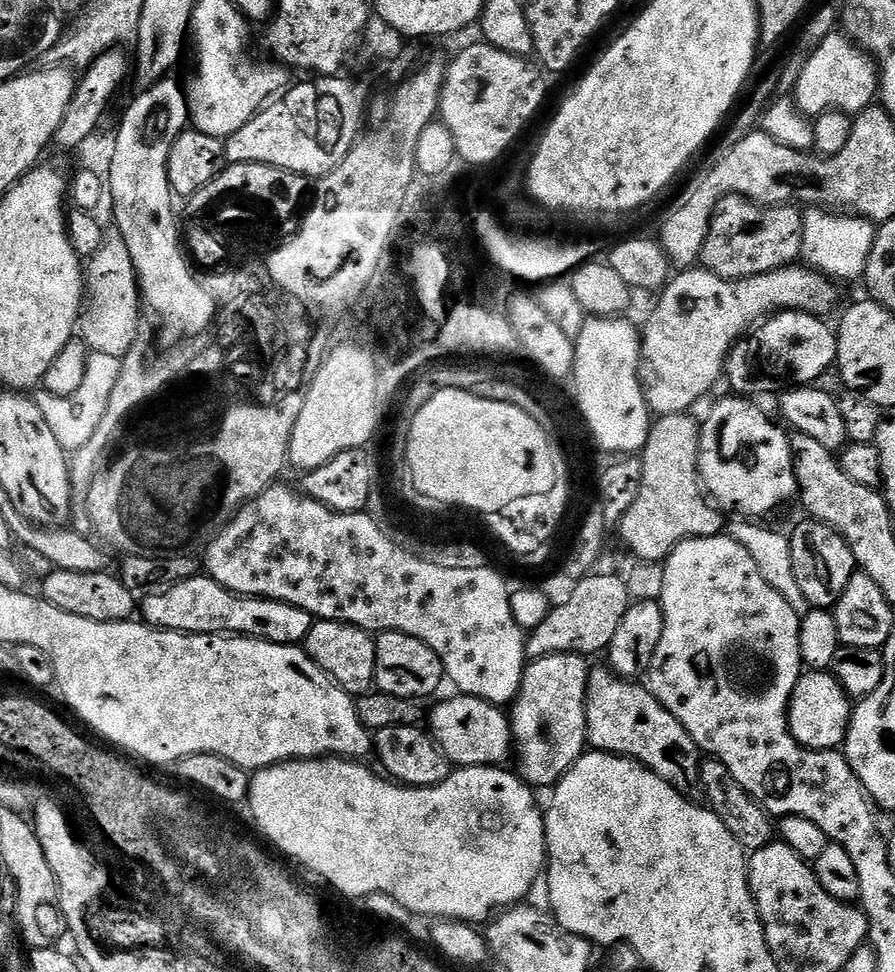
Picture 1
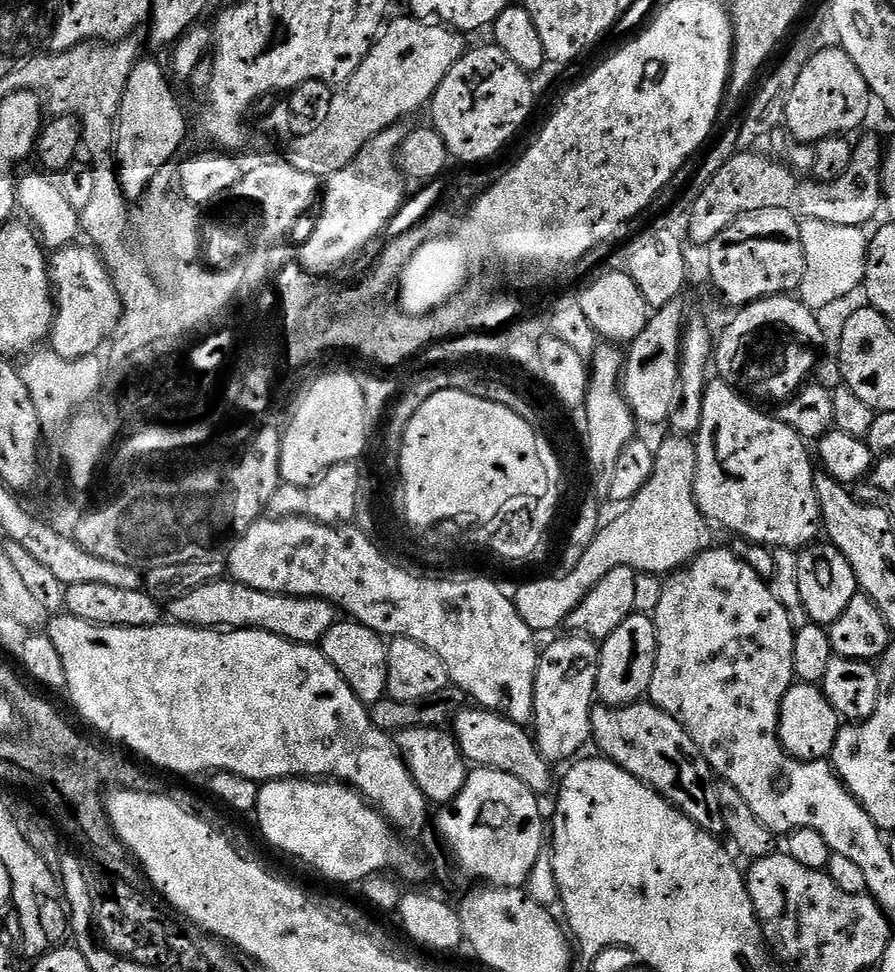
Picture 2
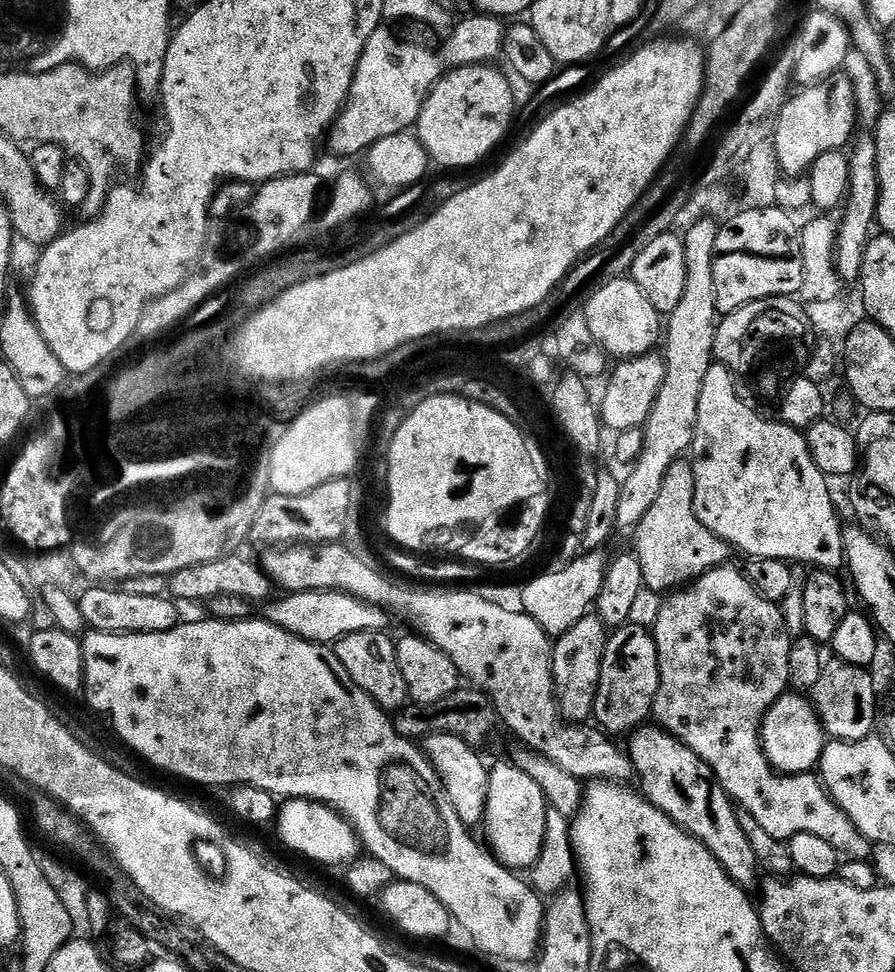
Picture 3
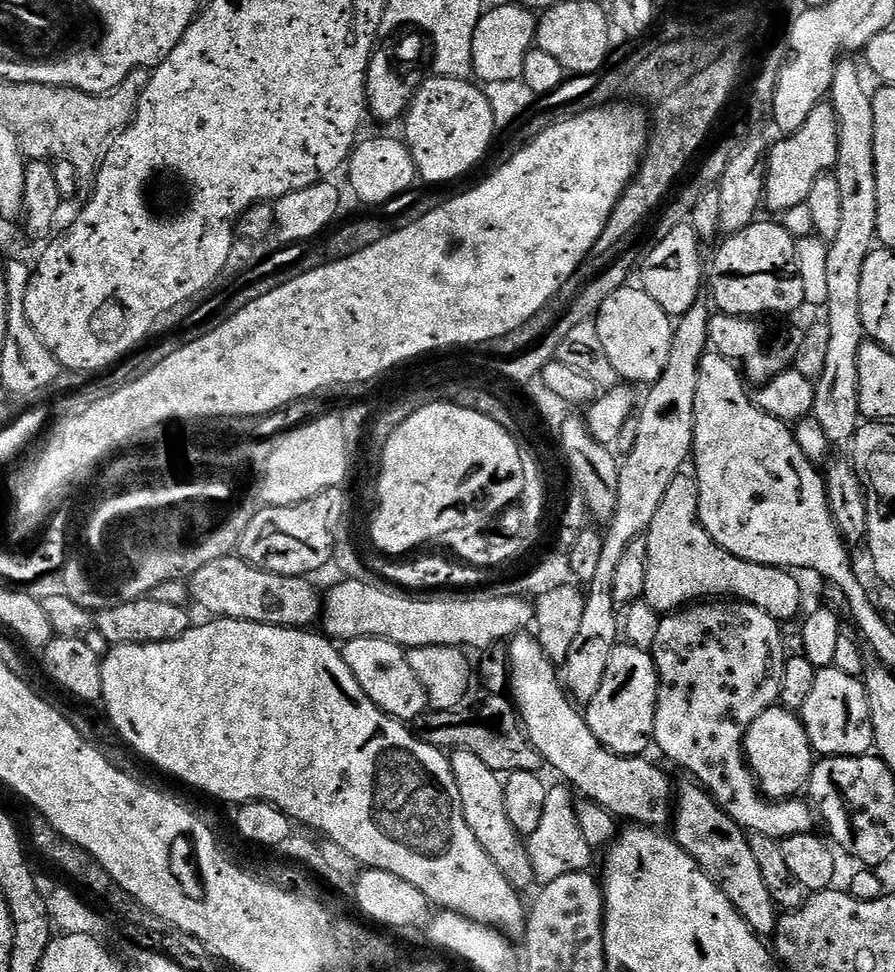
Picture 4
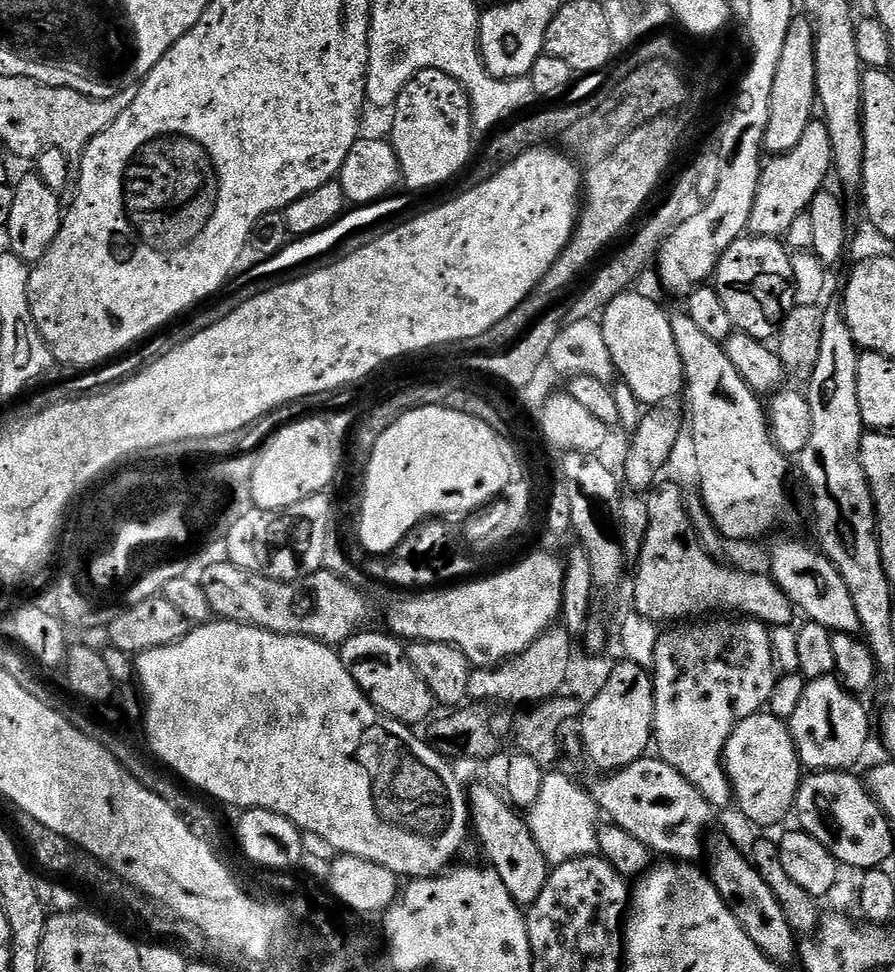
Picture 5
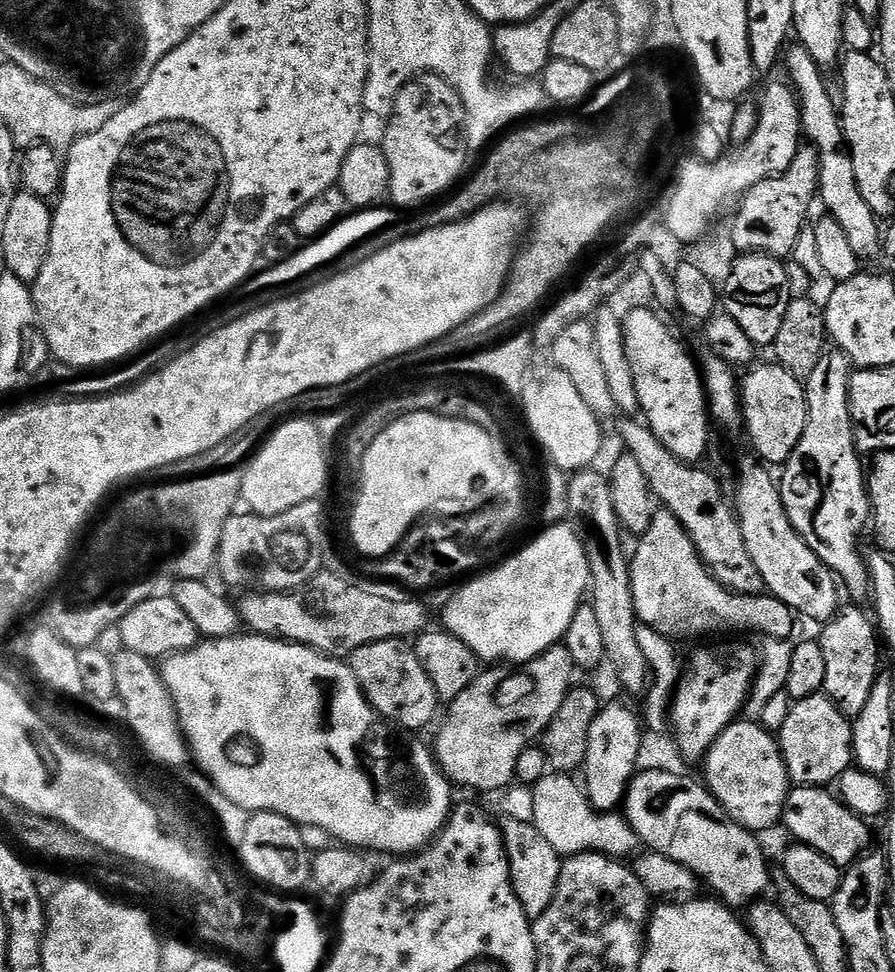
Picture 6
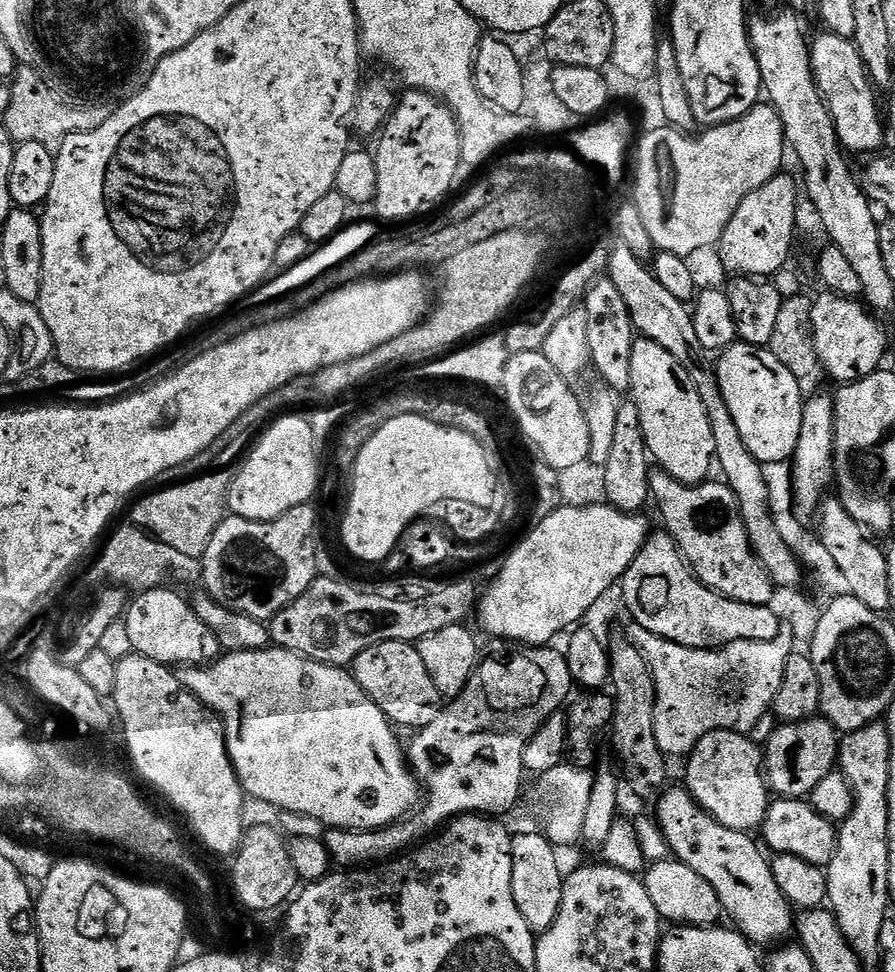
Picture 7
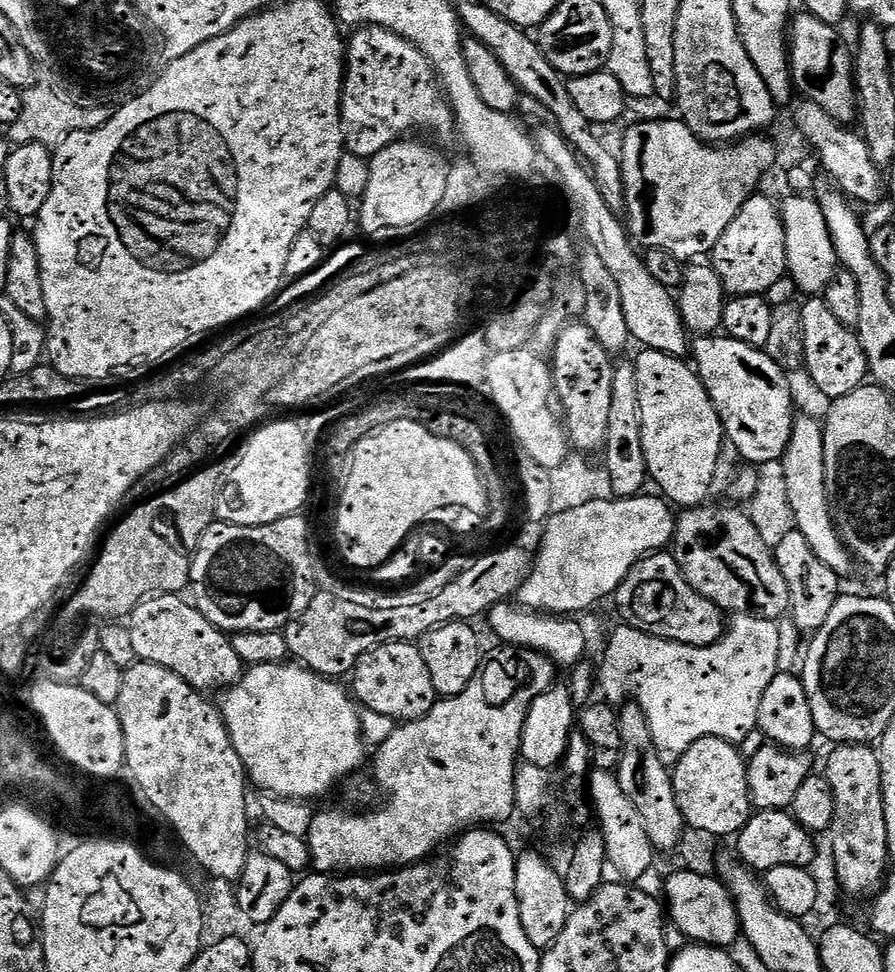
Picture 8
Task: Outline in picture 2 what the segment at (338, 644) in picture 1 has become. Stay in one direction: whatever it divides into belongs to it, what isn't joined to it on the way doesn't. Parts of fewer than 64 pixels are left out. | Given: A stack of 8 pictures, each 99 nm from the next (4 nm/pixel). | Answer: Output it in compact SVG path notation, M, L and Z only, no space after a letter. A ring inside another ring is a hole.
M340 618L337 619L334 626L330 626L330 630L326 630L318 647L330 662L330 666L334 666L334 670L338 670L338 674L342 674L342 678L346 678L350 690L354 690L356 697L366 706L371 706L385 699L388 691L388 645L389 641L374 630L370 630L370 626L362 626L351 618Z

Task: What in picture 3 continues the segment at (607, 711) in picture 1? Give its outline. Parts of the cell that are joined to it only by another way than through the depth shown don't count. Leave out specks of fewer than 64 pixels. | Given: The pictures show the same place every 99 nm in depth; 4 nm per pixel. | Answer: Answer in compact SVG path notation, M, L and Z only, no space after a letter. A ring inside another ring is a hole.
M659 726L648 727L637 728L627 737L628 744L626 743L628 760L632 764L635 779L637 781L640 779L638 788L644 799L652 803L658 810L662 810L662 814L666 814L680 828L687 830L700 842L718 860L726 870L728 877L736 885L744 890L750 889L752 883L754 883L753 885L757 883L758 865L754 858L754 850L750 847L750 841L746 839L746 834L742 834L742 826L738 826L737 809L734 807L734 802L724 793L724 788L716 780L710 766L706 766L706 762L702 762L679 738L665 732Z

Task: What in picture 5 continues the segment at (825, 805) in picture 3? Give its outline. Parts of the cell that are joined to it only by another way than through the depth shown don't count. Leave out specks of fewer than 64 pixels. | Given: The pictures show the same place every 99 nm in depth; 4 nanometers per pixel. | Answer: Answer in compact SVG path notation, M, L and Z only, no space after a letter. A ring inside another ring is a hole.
M700 618L695 622L684 622L679 626L672 626L669 632L661 631L657 638L657 648L654 660L650 669L652 677L652 689L654 690L654 748L659 759L665 760L686 782L690 782L708 799L708 803L713 809L720 810L727 804L733 803L732 784L728 781L728 771L724 768L724 747L730 738L730 734L735 730L740 721L750 718L755 712L761 711L769 703L771 692L775 688L778 679L778 657L774 647L774 636L770 631L769 625L763 624L760 620L751 618Z

